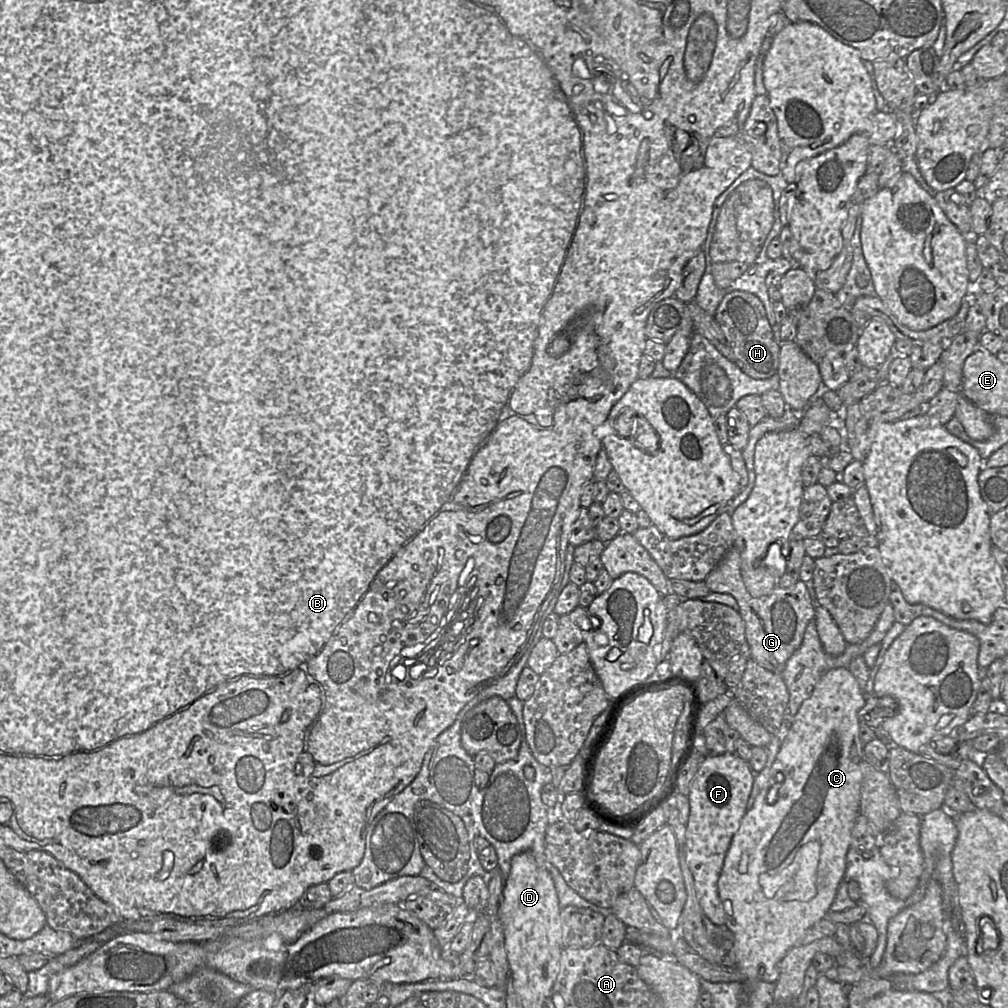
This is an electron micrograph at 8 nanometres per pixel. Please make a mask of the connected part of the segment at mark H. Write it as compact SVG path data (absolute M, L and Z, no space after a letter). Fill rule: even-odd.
M735 290L725 294L714 318L735 355L741 370L754 379L768 379L778 372L780 345L776 342L766 310L754 294Z

